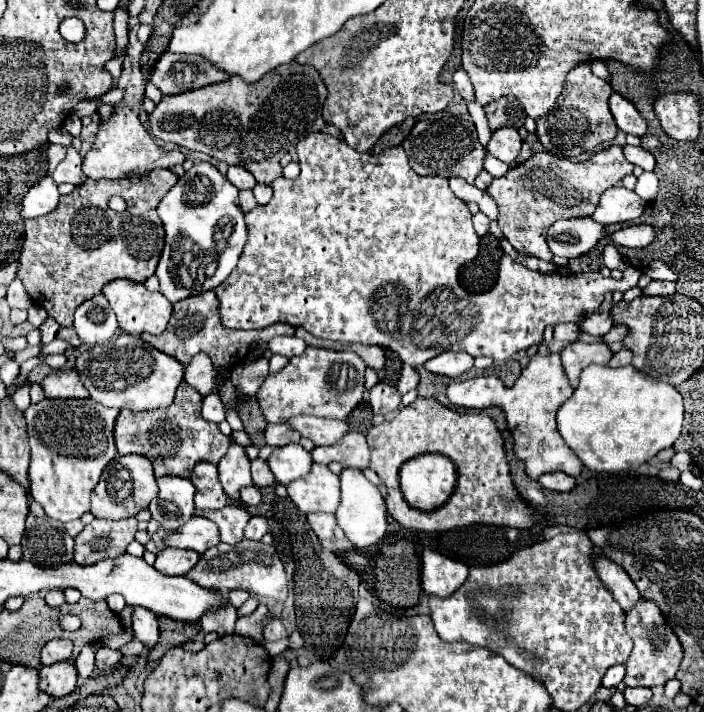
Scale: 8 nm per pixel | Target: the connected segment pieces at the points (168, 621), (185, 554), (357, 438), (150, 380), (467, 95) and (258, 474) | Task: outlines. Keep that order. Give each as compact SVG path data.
M158 616L160 622L160 642L150 650L148 660L160 660L166 650L172 646L180 646L200 632L200 624L190 624L190 622L176 622L172 618Z
M164 548L154 562L154 568L168 576L182 576L186 574L196 562L200 554L196 550L178 550L178 548Z
M348 432L340 442L332 446L318 446L312 450L314 462L320 464L330 464L330 462L340 462L342 466L352 466L352 468L368 468L370 464L370 448L366 444L364 434L360 432Z
M120 334L114 342L98 344L92 352L84 352L76 360L76 370L80 370L82 382L90 392L90 398L102 406L128 408L136 412L166 408L174 402L176 390L184 380L184 364L174 356L168 356L140 336Z
M458 66L452 80L454 80L454 88L460 92L460 96L466 102L470 102L474 98L474 88L472 88L472 82L470 82L470 78L468 78L468 74L466 74L466 70L462 66Z
M260 458L252 460L252 480L258 488L264 488L264 486L270 486L274 482L274 474L270 472L268 464Z

